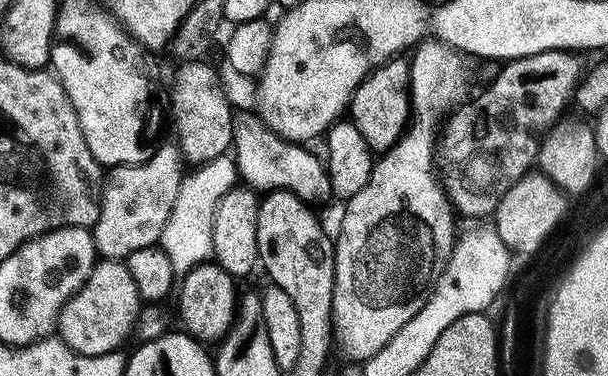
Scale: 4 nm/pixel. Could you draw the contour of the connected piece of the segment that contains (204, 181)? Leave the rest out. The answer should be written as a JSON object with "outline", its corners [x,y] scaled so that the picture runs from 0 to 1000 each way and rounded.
{"outline":[[[378,410],[349,420],[301,465],[294,521],[283,548],[263,641],[270,676],[276,676],[276,697],[283,697],[286,726],[303,729],[350,684],[349,580],[355,569],[355,537],[362,537],[362,527],[375,516],[375,505],[387,497],[393,479],[390,441]]]}

